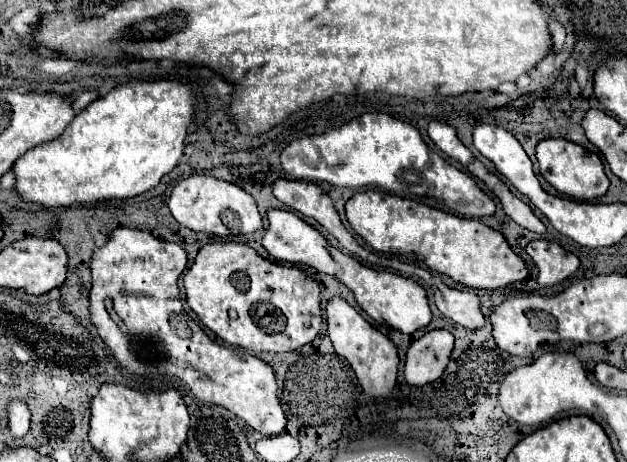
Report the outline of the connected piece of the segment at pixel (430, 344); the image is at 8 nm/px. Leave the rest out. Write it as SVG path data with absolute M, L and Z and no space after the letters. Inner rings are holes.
M445 329L427 331L411 343L405 361L405 379L409 385L427 385L441 377L453 351L453 335Z

